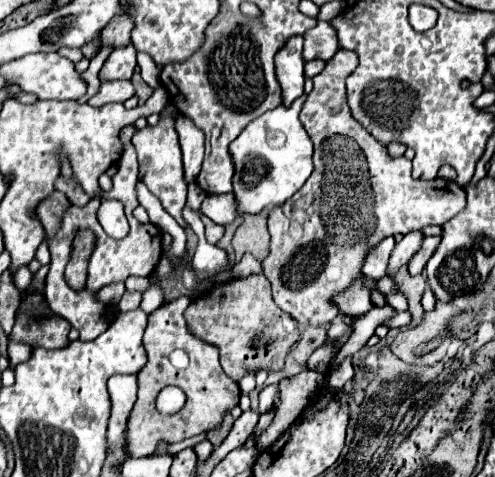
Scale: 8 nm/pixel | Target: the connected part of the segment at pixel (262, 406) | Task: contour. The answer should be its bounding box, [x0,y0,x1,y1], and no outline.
[259,384,279,414]

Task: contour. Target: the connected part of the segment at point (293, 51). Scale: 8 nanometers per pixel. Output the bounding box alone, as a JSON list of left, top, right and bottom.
[276,36,304,106]

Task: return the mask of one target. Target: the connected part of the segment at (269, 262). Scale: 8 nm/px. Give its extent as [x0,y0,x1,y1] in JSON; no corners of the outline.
[262,52,466,326]

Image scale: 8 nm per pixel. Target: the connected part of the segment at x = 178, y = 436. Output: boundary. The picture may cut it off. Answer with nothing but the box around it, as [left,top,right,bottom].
[128,298,240,458]

